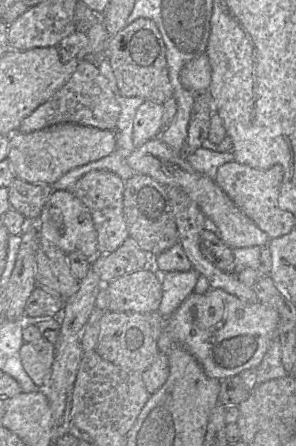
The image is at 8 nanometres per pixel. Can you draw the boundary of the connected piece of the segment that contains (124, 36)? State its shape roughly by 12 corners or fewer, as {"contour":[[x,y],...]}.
{"contour":[[138,18],[110,38],[120,93],[158,104],[173,97],[166,46]]}

